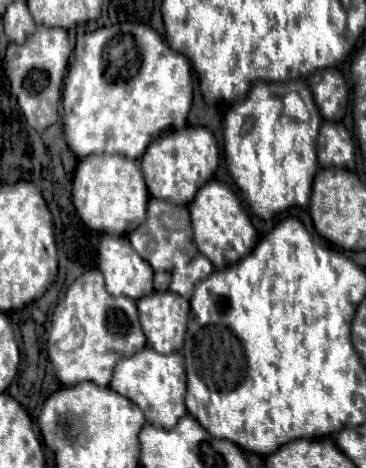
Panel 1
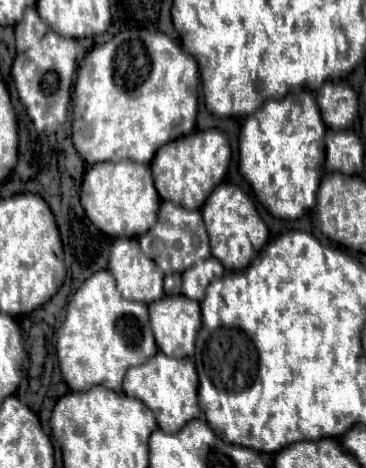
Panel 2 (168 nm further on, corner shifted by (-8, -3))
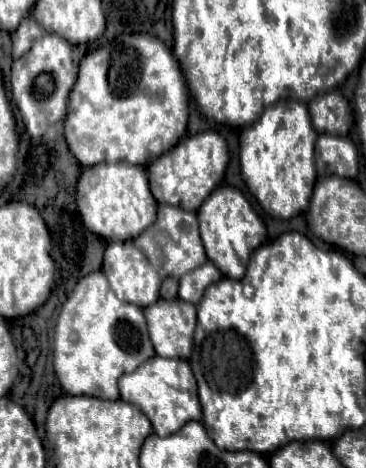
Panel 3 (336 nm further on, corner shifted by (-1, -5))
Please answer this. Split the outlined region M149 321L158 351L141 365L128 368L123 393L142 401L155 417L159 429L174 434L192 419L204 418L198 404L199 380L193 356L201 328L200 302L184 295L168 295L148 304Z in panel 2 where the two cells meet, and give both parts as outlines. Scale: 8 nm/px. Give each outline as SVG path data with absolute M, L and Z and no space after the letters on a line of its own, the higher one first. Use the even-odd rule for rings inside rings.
M168 295L148 304L149 321L158 350L168 355L181 359L195 356L195 341L201 328L200 302L188 299L184 295Z
M158 350L141 365L128 368L123 379L123 393L142 401L155 417L159 429L174 434L192 419L204 418L198 404L199 380L193 358L168 357Z

